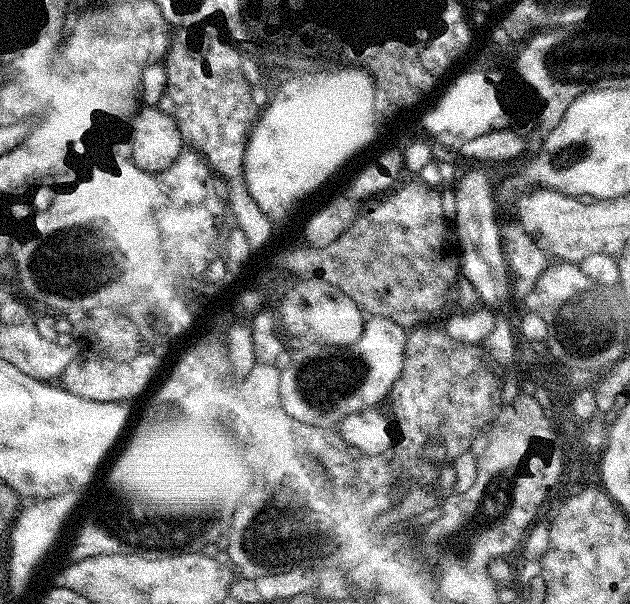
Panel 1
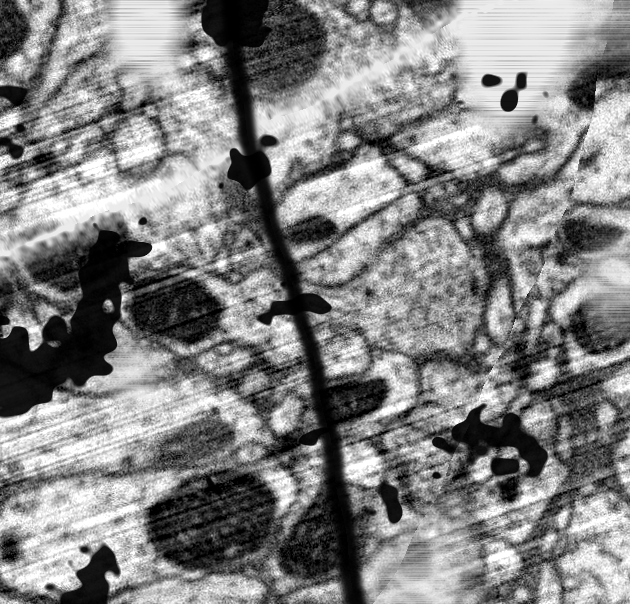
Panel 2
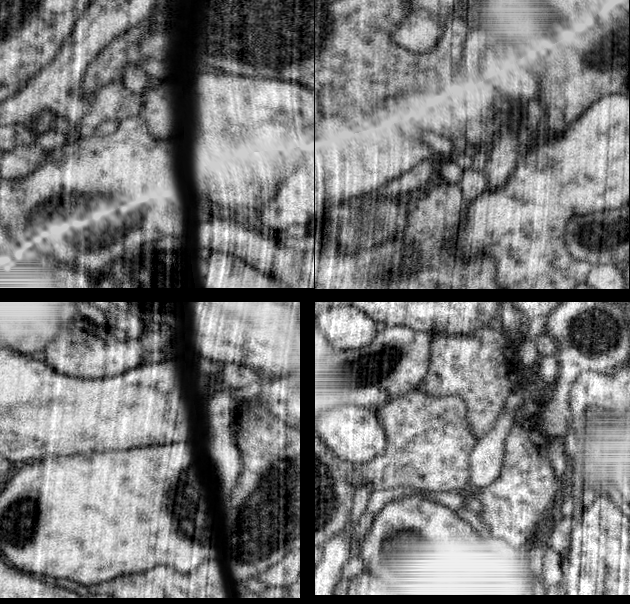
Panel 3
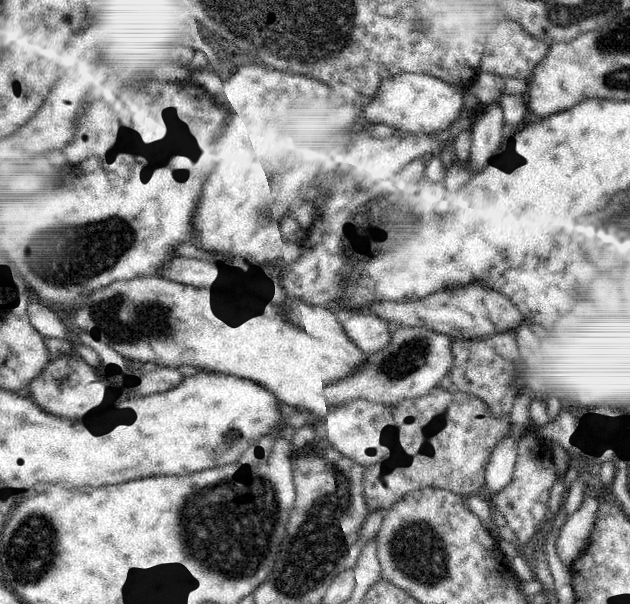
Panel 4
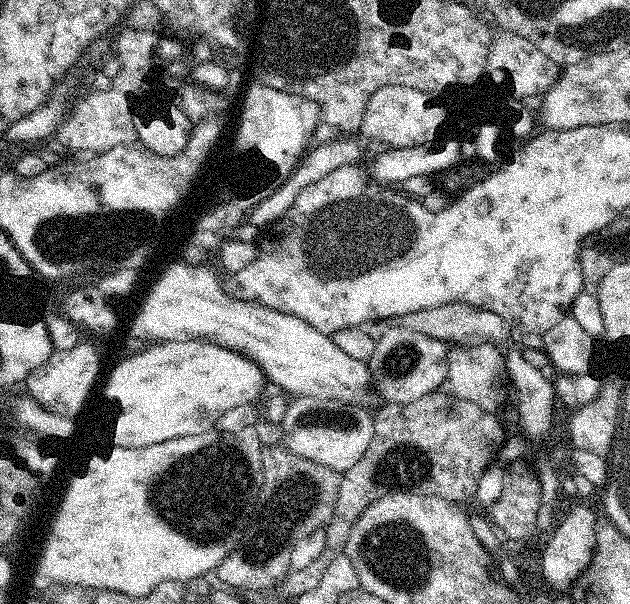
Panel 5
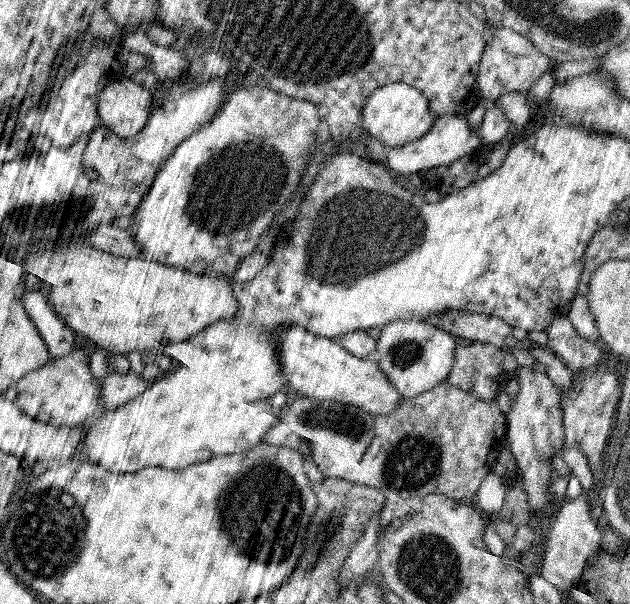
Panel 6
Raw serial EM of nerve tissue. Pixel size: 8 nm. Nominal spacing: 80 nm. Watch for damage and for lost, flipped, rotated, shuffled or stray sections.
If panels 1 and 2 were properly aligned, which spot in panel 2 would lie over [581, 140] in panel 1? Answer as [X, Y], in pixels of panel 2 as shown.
[609, 141]

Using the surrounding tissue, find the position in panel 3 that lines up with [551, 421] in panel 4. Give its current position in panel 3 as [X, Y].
[544, 419]

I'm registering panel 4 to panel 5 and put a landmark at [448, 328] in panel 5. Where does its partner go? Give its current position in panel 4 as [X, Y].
[464, 320]

